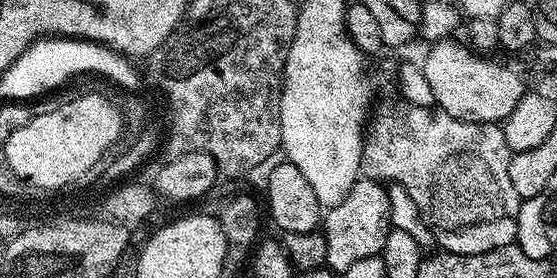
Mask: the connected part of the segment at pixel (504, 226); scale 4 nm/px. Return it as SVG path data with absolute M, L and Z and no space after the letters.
M397 99L393 105L384 105L380 110L375 110L374 116L367 122L364 134L364 146L360 156L360 173L367 180L381 183L400 185L414 199L418 211L428 222L435 244L446 253L460 253L462 255L474 255L475 253L489 253L495 249L504 249L507 245L516 241L516 220L520 214L522 199L518 191L514 191L514 183L510 183L510 171L508 170L508 158L510 150L506 143L506 135L499 124L478 123L477 121L463 121L454 115L444 113L439 107L432 105L414 105L411 101Z

